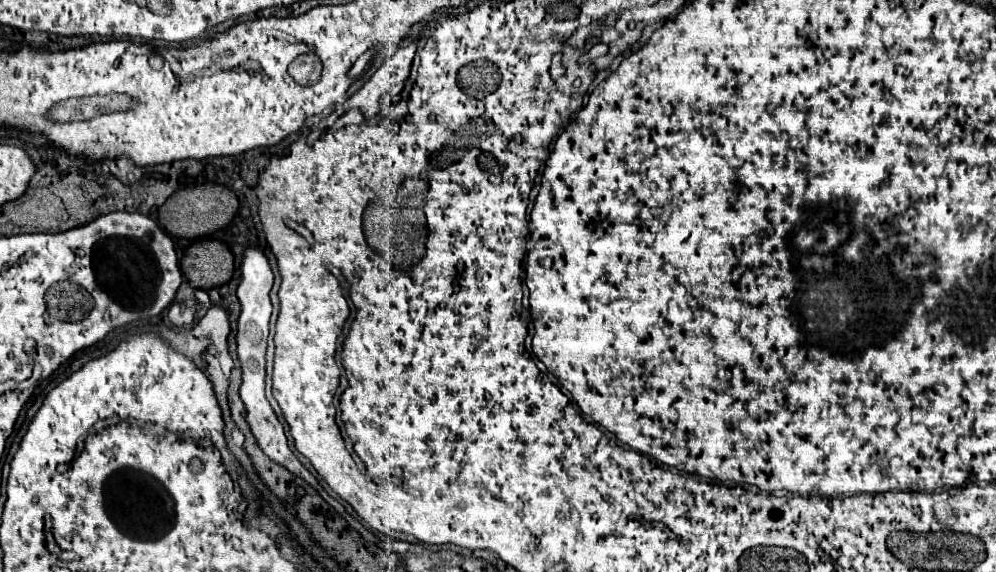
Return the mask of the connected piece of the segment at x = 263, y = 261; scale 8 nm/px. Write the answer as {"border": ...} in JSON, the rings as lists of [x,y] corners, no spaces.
{"border":[[[248,249],[244,253],[244,261],[242,261],[242,281],[238,285],[238,299],[240,299],[240,305],[242,305],[242,313],[240,313],[240,319],[238,319],[238,333],[236,333],[236,343],[238,343],[238,359],[242,363],[242,385],[240,385],[240,399],[246,407],[246,421],[250,425],[250,431],[252,435],[256,437],[258,441],[258,447],[276,463],[286,467],[290,473],[302,477],[310,487],[314,487],[334,509],[340,517],[344,519],[350,519],[352,517],[344,511],[344,507],[332,499],[324,489],[322,485],[316,481],[316,477],[298,461],[298,457],[292,453],[292,450],[288,446],[286,441],[286,435],[284,435],[284,427],[282,423],[278,421],[276,413],[272,411],[270,403],[266,401],[266,395],[264,395],[264,379],[266,379],[266,341],[268,341],[268,323],[270,323],[270,315],[272,315],[272,303],[270,303],[270,289],[272,289],[272,269],[268,265],[268,259],[264,257],[262,251],[256,251],[256,249]]]}

